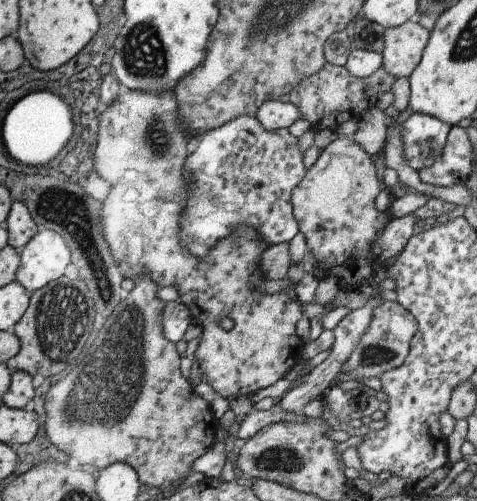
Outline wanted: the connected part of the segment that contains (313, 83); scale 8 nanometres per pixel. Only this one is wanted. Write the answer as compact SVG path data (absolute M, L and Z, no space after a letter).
M325 64L311 76L301 79L289 94L289 102L299 111L300 118L306 119L314 131L321 129L336 130L338 125L354 119L358 121L363 113L376 103L376 97L389 91L396 78L390 75L382 65L368 77L352 75L344 66Z

